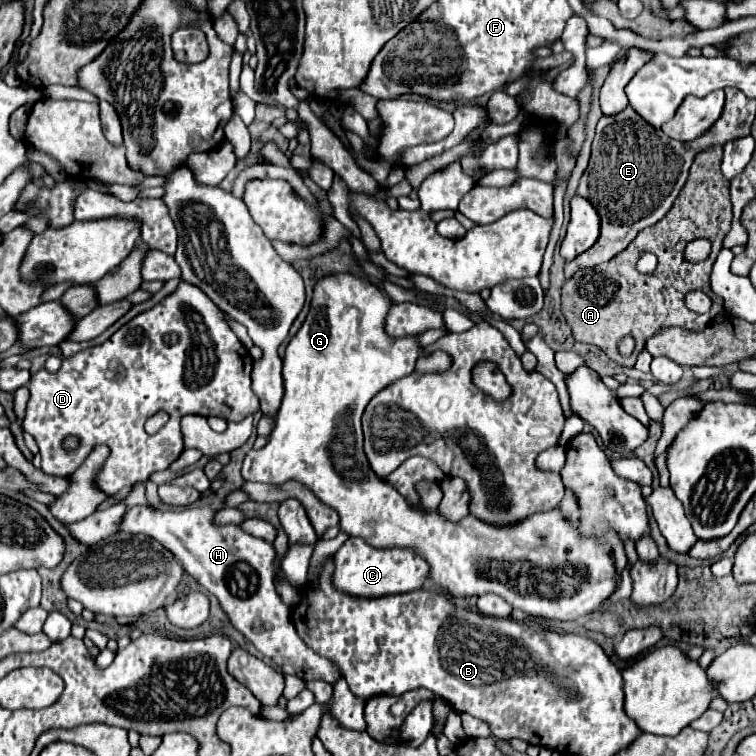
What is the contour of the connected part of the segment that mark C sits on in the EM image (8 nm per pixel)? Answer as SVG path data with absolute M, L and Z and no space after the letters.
M351 537L337 553L335 553L335 575L333 583L339 591L357 597L383 597L395 593L409 593L421 589L429 577L427 561L413 549L393 547L393 549L377 549L365 543L361 537Z

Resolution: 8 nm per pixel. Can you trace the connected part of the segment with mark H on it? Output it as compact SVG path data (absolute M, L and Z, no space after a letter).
M133 507L125 513L121 531L151 535L163 543L163 547L167 547L183 563L185 571L219 599L233 627L239 629L263 655L273 659L273 663L277 663L283 673L297 675L303 681L321 679L329 685L335 685L343 673L333 661L317 655L303 643L303 639L299 639L291 623L291 609L275 591L275 547L265 539L245 533L239 525L213 523L215 513L217 509L213 507L189 507L183 511Z

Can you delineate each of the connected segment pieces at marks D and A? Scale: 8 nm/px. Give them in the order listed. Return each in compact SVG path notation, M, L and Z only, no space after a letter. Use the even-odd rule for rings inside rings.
M181 281L177 291L163 299L153 309L137 315L117 333L113 333L105 343L83 349L73 357L63 359L57 373L39 369L31 375L27 387L31 399L27 403L27 417L23 421L23 431L33 435L41 451L41 469L47 475L71 475L95 445L107 445L109 457L95 477L95 485L105 495L115 495L119 489L149 481L151 473L165 471L183 451L181 419L185 415L219 417L231 423L239 423L249 415L259 411L259 399L251 389L251 369L253 359L229 329L223 319L223 311L203 295L197 287ZM157 411L169 413L169 423L155 435L147 435L143 425ZM77 437L77 449L65 449L63 439Z
M713 145L701 151L691 167L689 179L675 199L671 211L655 225L643 229L635 243L629 243L615 259L601 263L593 269L577 271L563 285L563 315L573 331L573 337L581 343L597 345L607 353L609 359L623 367L633 367L645 341L655 335L661 327L677 325L691 331L701 331L707 323L723 311L723 299L715 297L711 291L709 275L717 253L723 247L723 239L731 229L731 201L729 201L729 181L721 173L723 147ZM693 239L709 239L711 253L705 261L689 263L685 259L685 245ZM643 253L655 253L659 263L653 273L639 273L637 261ZM689 291L705 291L713 299L713 307L707 315L697 315L685 307L685 295ZM625 335L635 339L635 351L631 357L621 357L617 351L617 341Z

